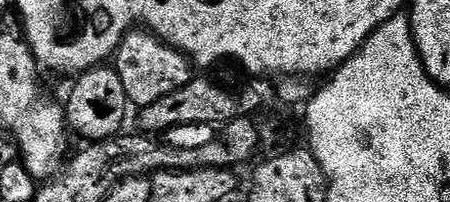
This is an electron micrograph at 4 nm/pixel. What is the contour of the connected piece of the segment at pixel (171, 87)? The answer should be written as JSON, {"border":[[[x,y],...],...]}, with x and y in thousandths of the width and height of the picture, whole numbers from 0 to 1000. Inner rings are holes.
{"border":[[[327,149],[287,153],[253,262],[253,332],[271,386],[271,426],[280,426],[287,500],[302,525],[351,505],[351,485],[369,485],[369,465],[413,426],[431,386],[418,282]]]}

